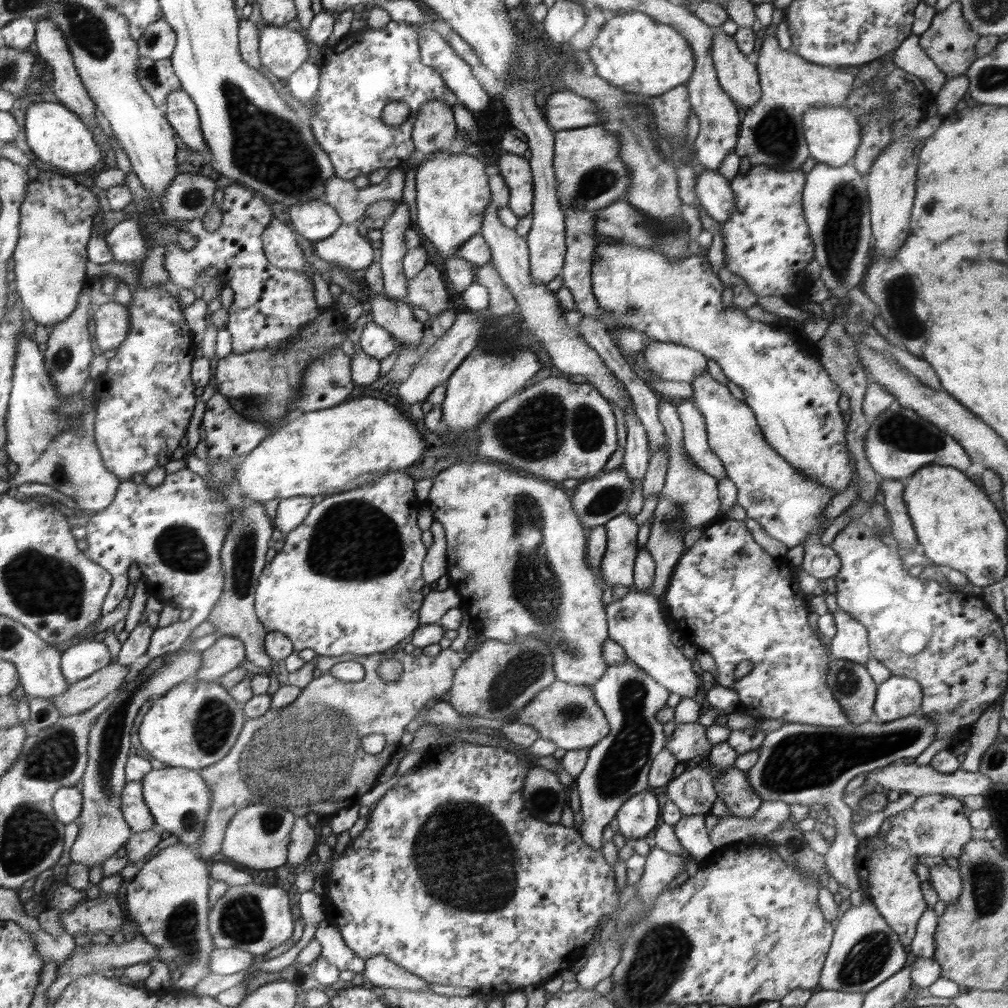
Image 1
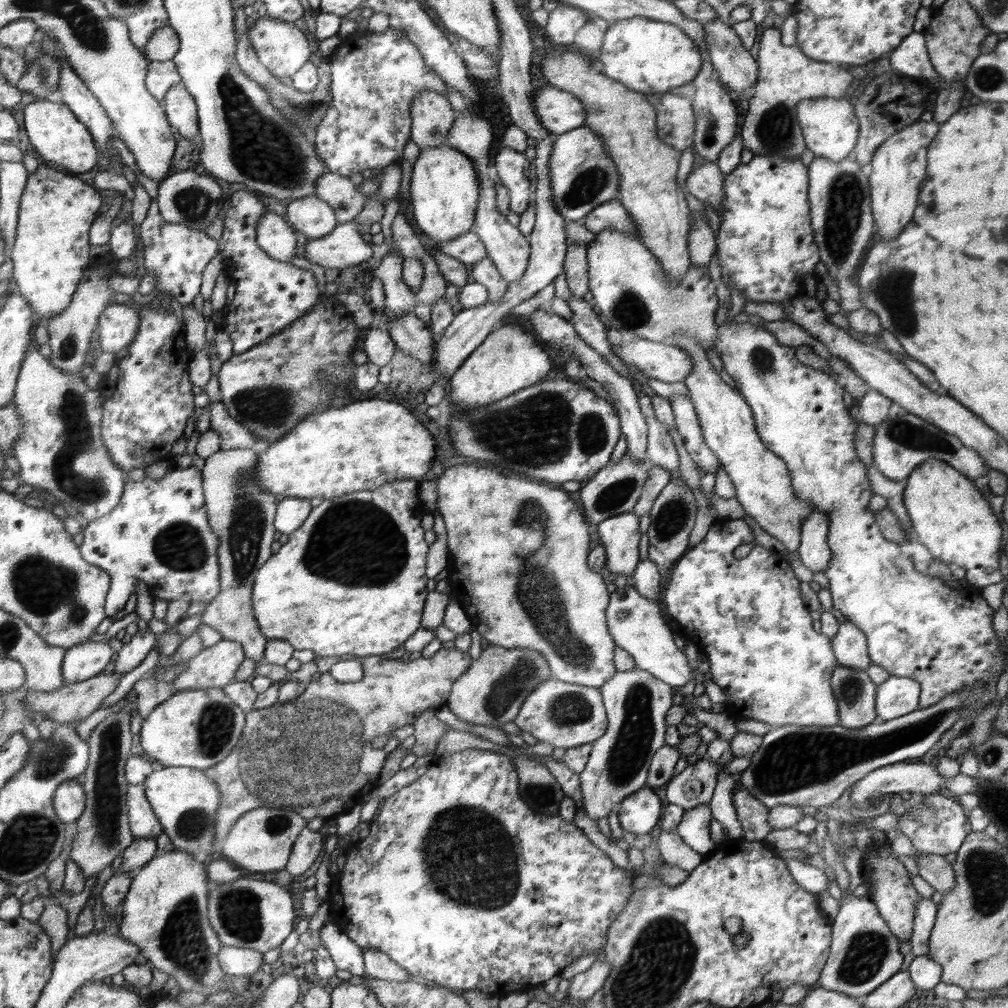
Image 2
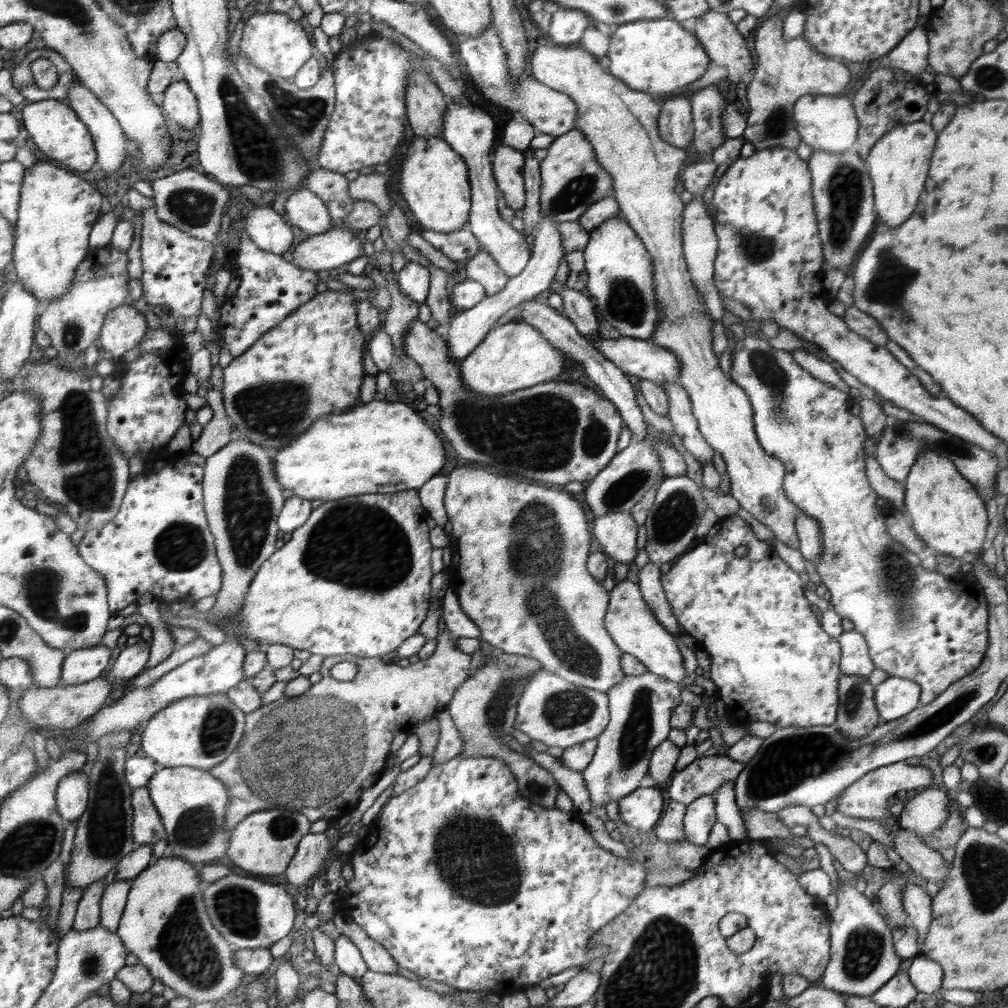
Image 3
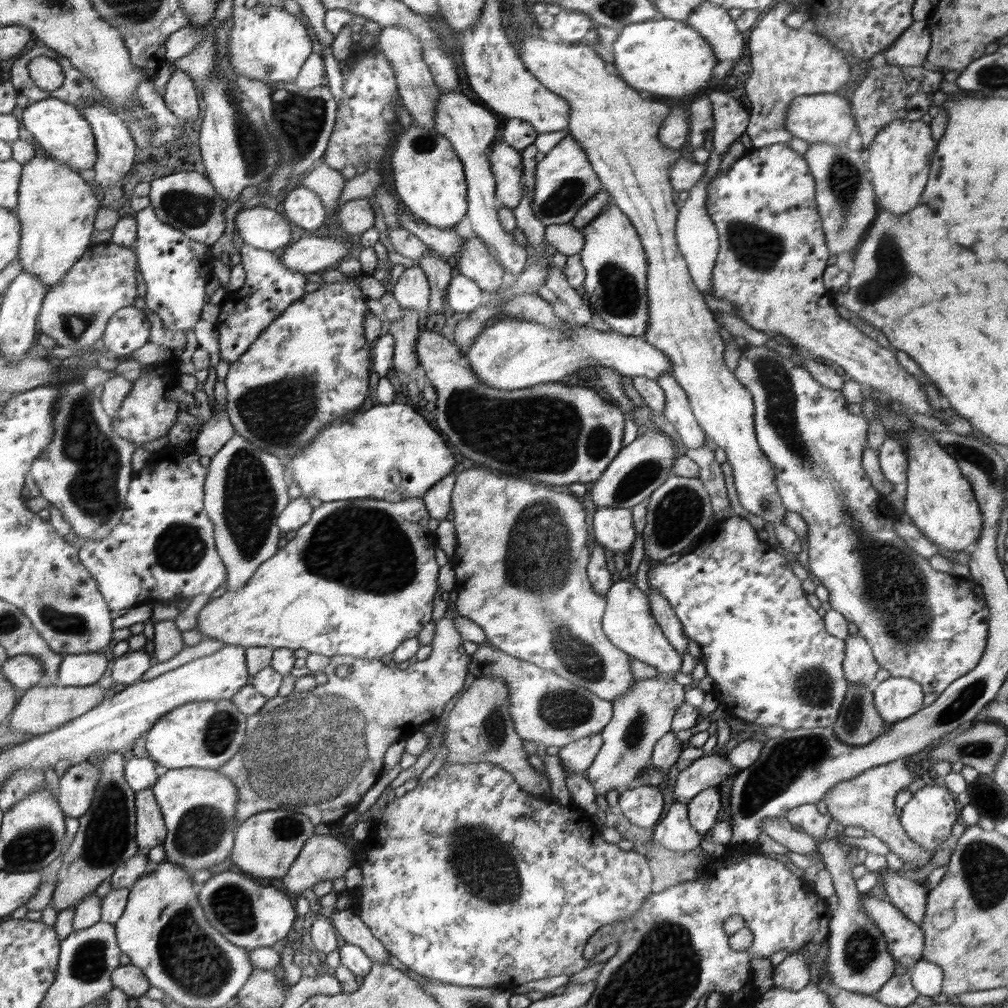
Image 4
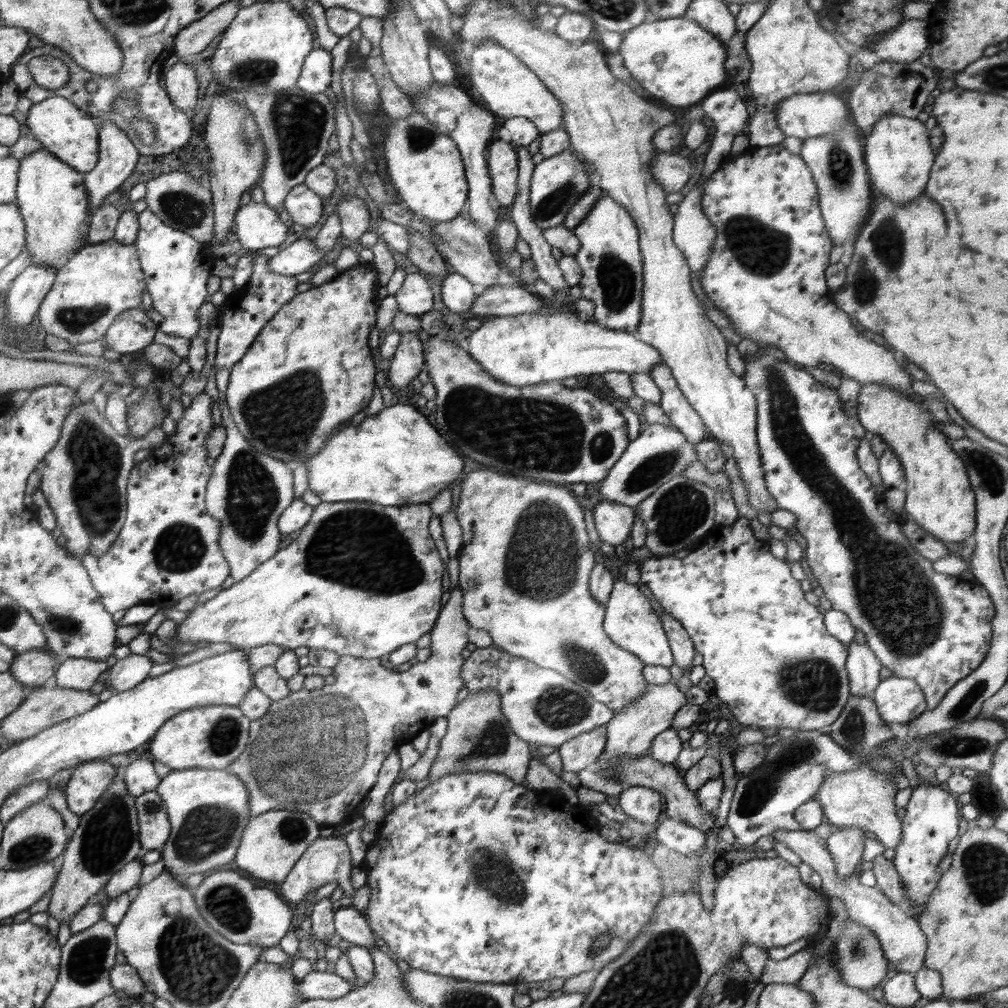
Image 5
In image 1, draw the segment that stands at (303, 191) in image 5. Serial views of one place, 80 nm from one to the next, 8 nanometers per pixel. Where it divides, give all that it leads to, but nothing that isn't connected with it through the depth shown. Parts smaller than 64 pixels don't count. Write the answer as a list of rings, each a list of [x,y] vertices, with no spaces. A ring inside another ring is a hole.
[[[321,199],[296,204],[289,210],[290,222],[294,230],[314,242],[330,236],[342,225],[336,209]]]

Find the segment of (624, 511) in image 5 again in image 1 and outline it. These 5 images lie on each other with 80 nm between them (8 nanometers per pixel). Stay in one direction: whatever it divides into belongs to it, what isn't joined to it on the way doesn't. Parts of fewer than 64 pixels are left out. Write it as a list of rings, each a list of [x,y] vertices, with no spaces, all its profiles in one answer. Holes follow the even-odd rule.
[[[628,513],[603,524],[606,528],[608,544],[598,569],[603,582],[609,587],[625,586],[633,588],[633,575],[639,546],[636,546],[638,524]]]

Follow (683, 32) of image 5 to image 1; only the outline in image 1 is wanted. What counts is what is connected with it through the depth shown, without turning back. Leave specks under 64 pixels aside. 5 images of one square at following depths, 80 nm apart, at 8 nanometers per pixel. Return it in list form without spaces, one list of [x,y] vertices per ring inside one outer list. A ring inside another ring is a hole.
[[[637,10],[614,14],[600,29],[587,53],[596,66],[596,75],[638,99],[660,96],[686,84],[695,67],[688,41],[675,28]]]

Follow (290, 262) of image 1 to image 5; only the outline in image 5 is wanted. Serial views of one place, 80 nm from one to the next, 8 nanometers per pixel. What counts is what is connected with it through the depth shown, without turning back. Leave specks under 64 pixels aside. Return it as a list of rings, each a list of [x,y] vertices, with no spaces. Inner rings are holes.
[[[251,200],[237,210],[234,232],[242,251],[259,251],[279,247],[288,234],[288,227],[273,208]]]

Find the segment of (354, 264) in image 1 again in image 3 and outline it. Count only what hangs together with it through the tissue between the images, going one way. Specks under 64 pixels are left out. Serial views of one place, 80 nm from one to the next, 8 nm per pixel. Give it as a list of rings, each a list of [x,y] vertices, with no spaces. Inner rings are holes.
[[[333,228],[324,233],[309,235],[292,252],[294,266],[310,271],[336,269],[364,256],[360,240],[350,230]]]

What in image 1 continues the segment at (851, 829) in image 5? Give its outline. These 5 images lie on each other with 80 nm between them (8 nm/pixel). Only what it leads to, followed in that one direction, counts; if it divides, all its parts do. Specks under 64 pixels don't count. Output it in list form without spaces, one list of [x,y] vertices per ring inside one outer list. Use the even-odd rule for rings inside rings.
[[[865,898],[858,906],[851,906],[844,912],[840,921],[835,923],[835,931],[825,963],[823,964],[818,989],[834,989],[840,992],[868,992],[881,982],[884,982],[889,975],[896,974],[902,970],[906,962],[908,949],[898,938],[898,935],[888,923],[880,916],[874,903]]]

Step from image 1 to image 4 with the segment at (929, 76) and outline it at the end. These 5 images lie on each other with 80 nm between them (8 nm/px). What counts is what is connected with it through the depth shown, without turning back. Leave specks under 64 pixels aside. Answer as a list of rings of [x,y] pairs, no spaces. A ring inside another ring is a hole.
[[[914,21],[883,55],[888,65],[920,66],[927,60],[930,48],[931,36],[926,21]]]

